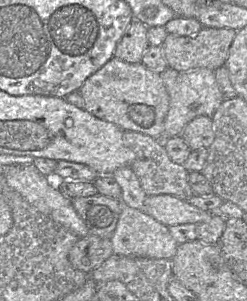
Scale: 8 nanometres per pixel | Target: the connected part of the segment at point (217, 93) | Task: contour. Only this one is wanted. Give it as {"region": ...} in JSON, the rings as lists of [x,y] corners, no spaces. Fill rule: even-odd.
{"region":[[[167,68],[160,76],[169,96],[169,108],[164,121],[164,139],[180,136],[184,127],[198,116],[212,117],[224,98],[217,84],[215,70],[200,68],[177,71]]]}

